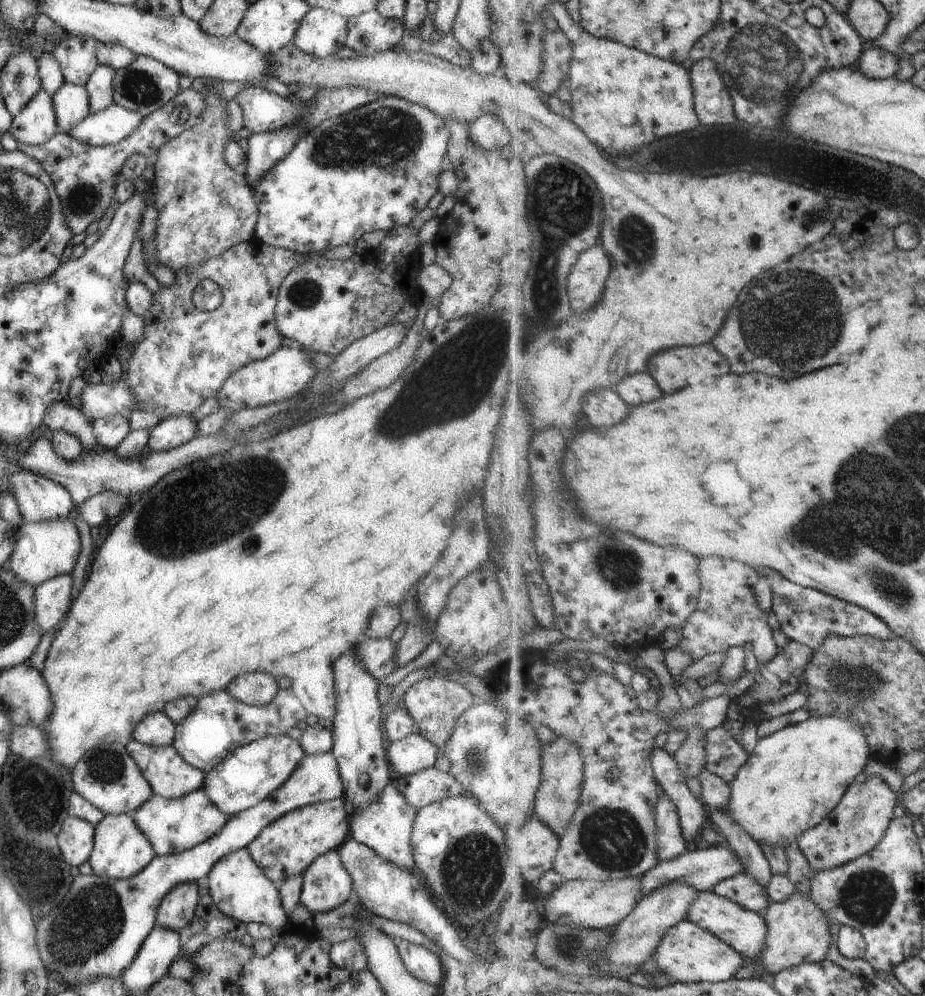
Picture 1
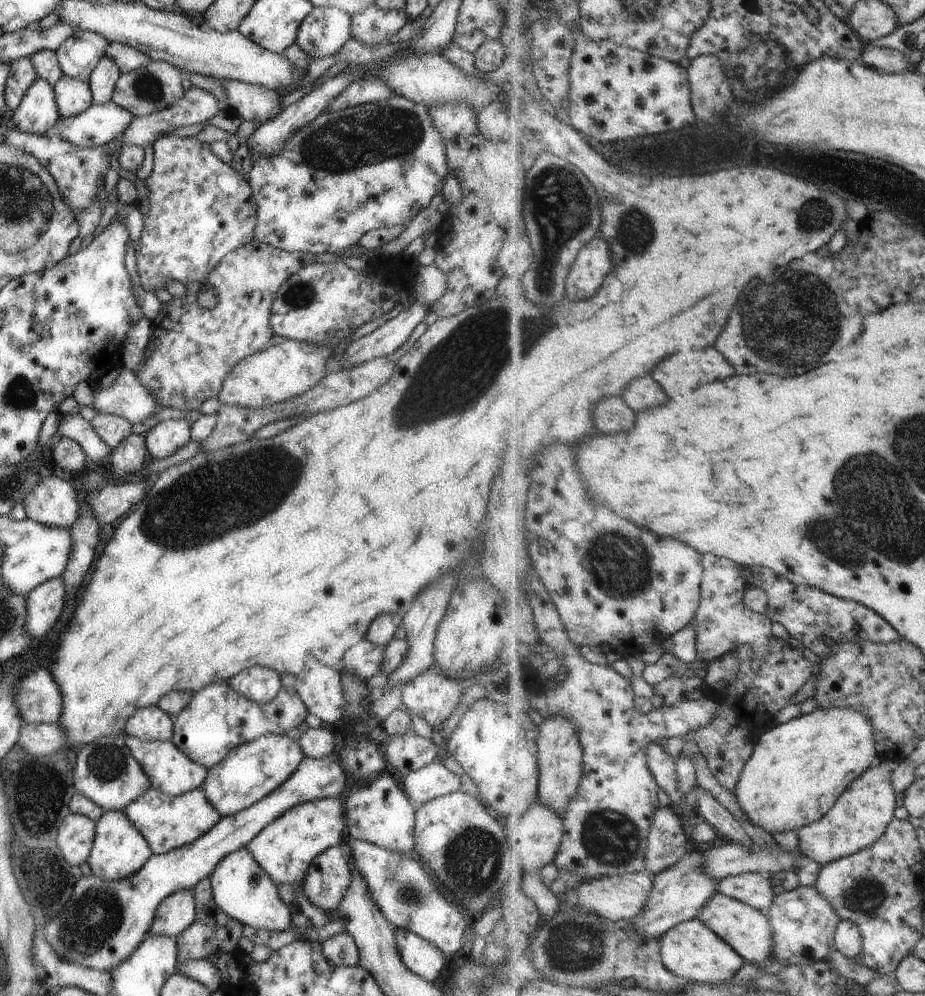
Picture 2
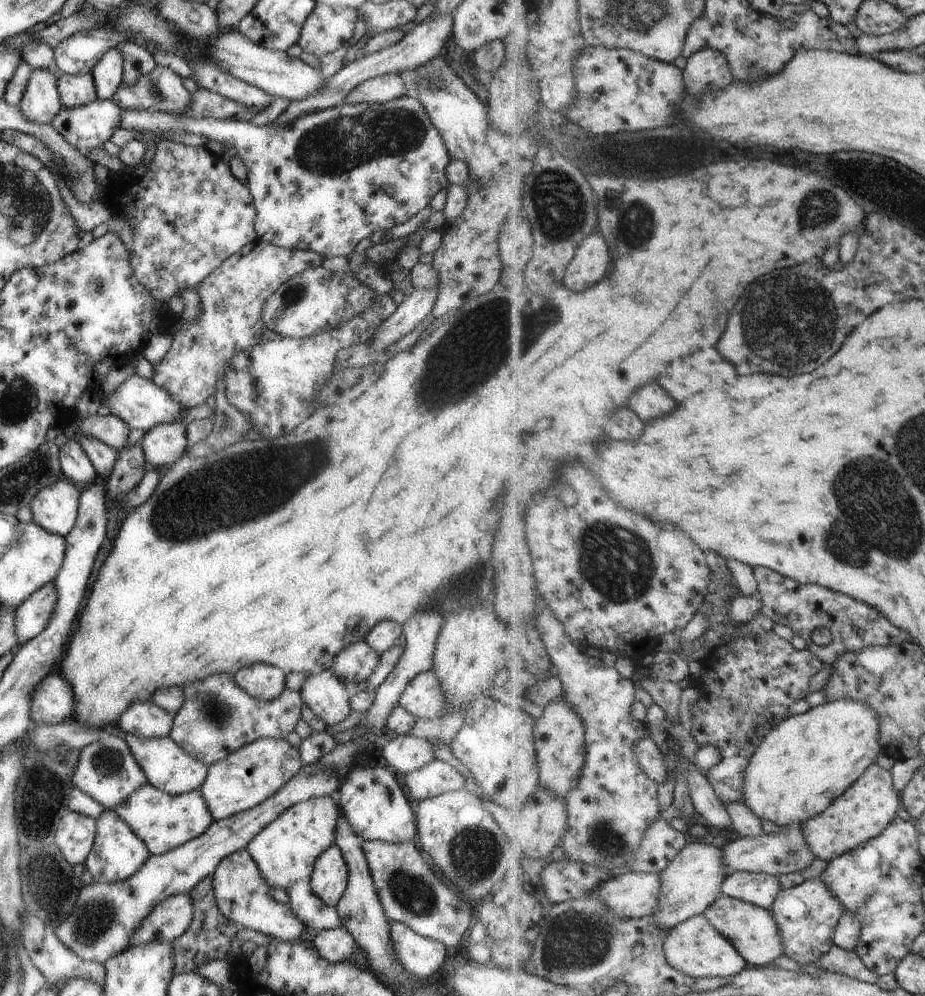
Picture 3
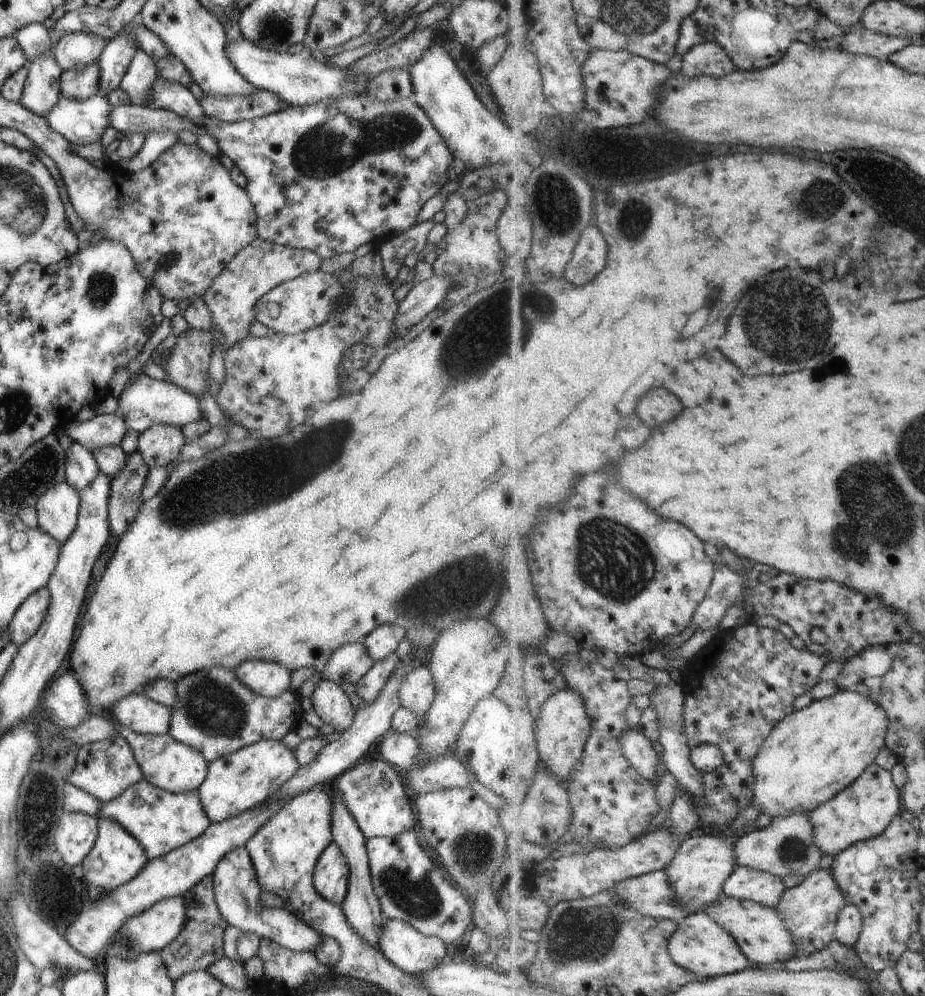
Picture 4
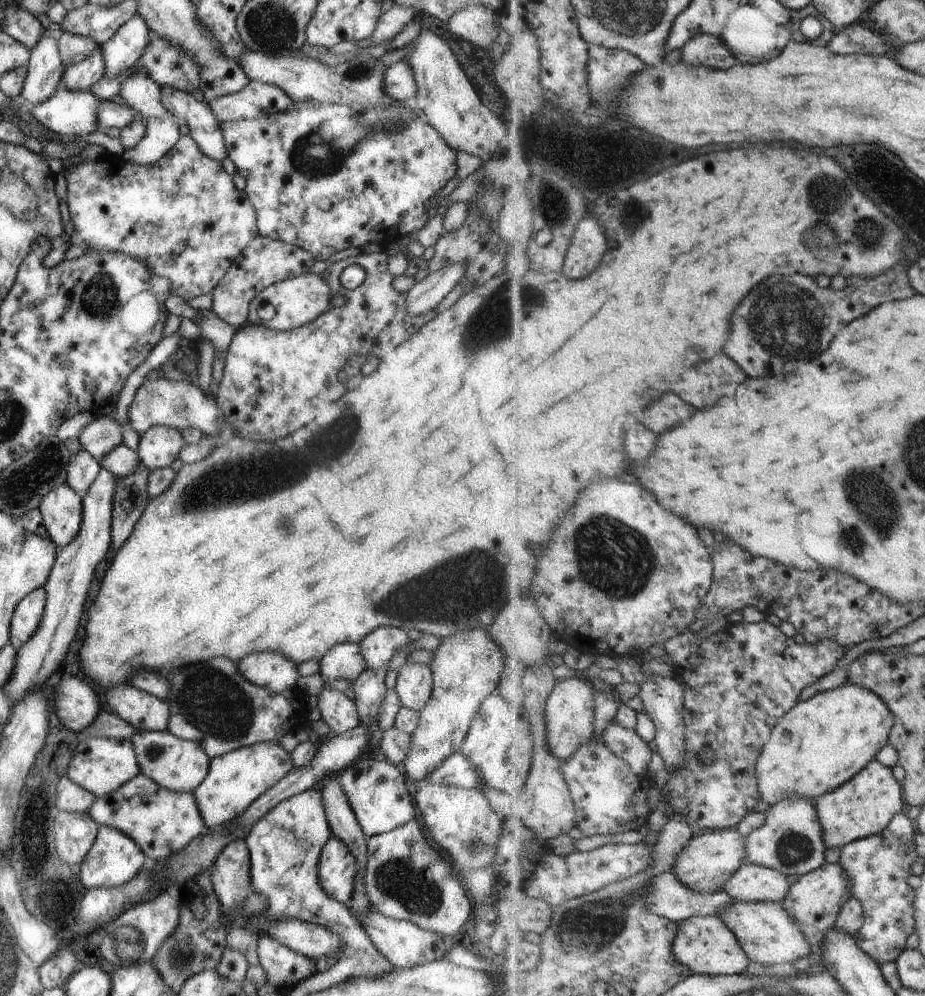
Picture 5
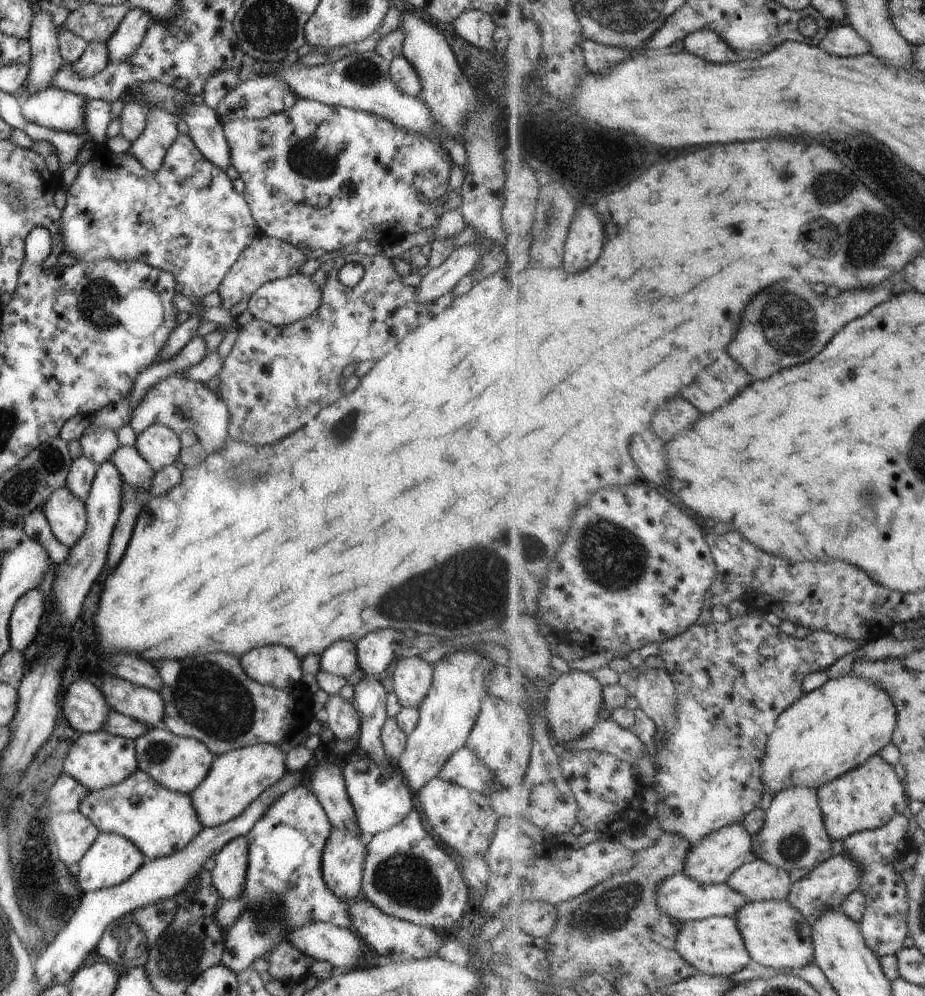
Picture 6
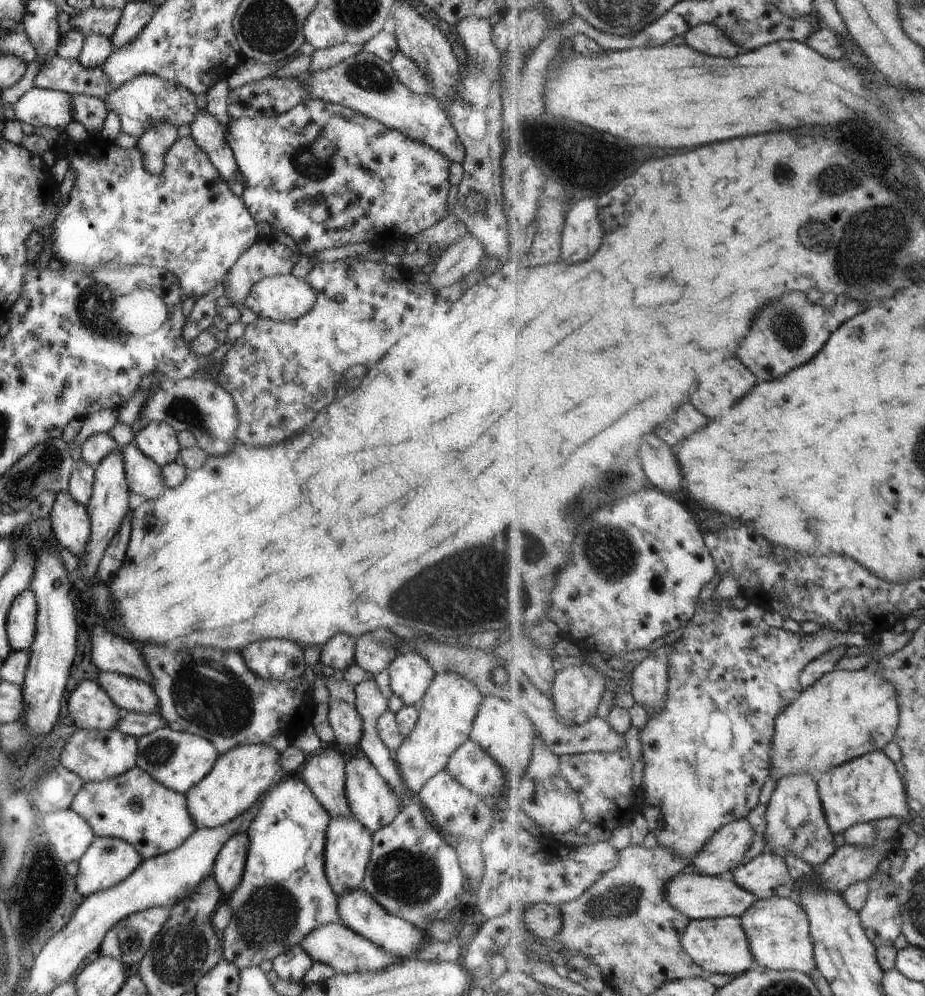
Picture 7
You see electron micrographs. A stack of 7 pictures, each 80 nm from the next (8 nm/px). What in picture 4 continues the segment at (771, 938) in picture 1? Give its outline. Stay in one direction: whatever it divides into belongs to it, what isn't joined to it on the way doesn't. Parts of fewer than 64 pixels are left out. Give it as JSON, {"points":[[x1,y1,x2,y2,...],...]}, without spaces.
{"points":[[819,869,806,876,800,885,787,889,777,909,791,929,792,939,800,950,799,955,809,956,821,952,834,941,841,911,847,905,848,900,830,869]]}

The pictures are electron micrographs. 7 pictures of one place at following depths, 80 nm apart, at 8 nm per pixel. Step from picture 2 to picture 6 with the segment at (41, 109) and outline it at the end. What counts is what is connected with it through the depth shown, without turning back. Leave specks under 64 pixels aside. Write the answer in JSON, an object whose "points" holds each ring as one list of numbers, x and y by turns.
{"points":[[39,9,32,15,28,32,30,59,27,76,24,80,25,95,34,95,50,86,54,73,63,66,58,51,56,26,53,25,49,11]]}

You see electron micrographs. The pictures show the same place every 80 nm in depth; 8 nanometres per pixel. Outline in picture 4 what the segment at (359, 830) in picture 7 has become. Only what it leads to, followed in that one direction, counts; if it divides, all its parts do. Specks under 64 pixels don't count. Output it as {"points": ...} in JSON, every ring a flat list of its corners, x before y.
{"points":[[331,841,318,856,313,869,313,888,331,904,340,905,348,885,348,866,337,844]]}

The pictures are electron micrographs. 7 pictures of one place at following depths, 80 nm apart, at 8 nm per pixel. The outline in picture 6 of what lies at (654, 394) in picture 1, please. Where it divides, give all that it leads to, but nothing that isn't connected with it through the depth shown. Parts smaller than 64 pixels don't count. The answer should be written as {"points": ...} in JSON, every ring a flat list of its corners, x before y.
{"points":[[683,398,669,400,657,416,653,416,653,432,665,440,671,440,677,434,687,432,687,428,699,420,699,410]]}

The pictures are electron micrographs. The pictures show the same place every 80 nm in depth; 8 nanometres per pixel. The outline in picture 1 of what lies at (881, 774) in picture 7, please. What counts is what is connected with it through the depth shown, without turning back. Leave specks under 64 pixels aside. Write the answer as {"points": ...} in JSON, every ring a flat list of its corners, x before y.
{"points":[[861,773,832,814,797,840,811,870,815,873,831,870,875,851,894,819,895,806,897,794,887,782,875,775]]}

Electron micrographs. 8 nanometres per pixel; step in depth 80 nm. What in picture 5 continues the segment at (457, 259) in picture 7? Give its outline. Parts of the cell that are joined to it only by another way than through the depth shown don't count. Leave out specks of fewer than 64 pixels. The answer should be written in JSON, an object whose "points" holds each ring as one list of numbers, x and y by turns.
{"points":[[453,263,445,268,427,272,426,276,413,283,404,299,404,309,409,316,417,316,435,309,445,295,458,284,465,265]]}

